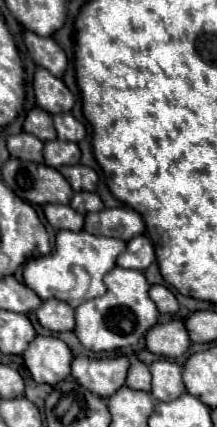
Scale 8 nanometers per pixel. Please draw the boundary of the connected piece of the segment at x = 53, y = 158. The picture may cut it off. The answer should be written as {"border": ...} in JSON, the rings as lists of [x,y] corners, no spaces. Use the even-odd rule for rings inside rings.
{"border":[[[50,140],[44,144],[44,162],[52,168],[76,166],[80,162],[80,148],[74,142]]]}

